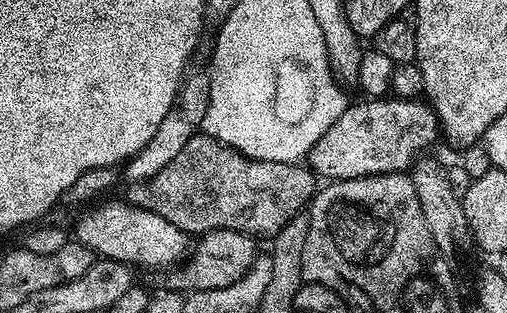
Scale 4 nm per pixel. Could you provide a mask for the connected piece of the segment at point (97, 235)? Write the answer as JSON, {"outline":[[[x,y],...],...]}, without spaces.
{"outline":[[[129,203],[106,205],[90,214],[81,221],[76,237],[97,256],[136,267],[170,267],[180,260],[183,262],[192,247],[187,232],[160,214]]]}

